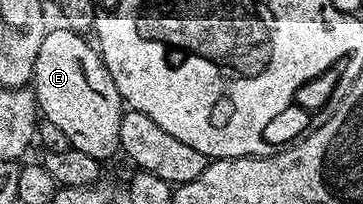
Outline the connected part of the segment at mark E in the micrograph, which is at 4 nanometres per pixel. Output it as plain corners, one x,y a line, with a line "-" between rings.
64,27
50,28
39,46
39,55
35,59
31,88
37,97
37,108
44,120
55,123
63,135
67,135
72,148
83,151
83,155
91,155
97,161
108,162
108,157
118,156
121,140
119,139
119,123
123,112
123,102
111,75
107,71
105,61
100,52
92,44
85,42
80,33

